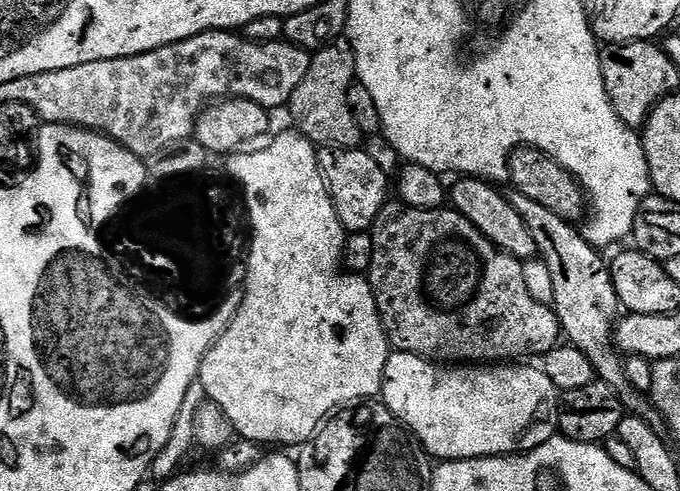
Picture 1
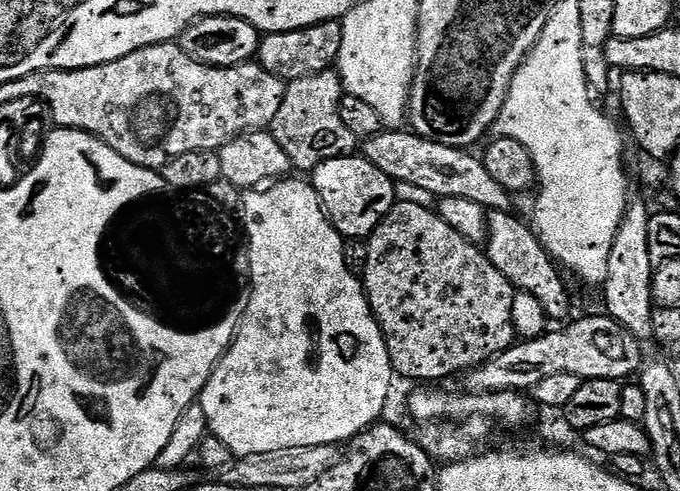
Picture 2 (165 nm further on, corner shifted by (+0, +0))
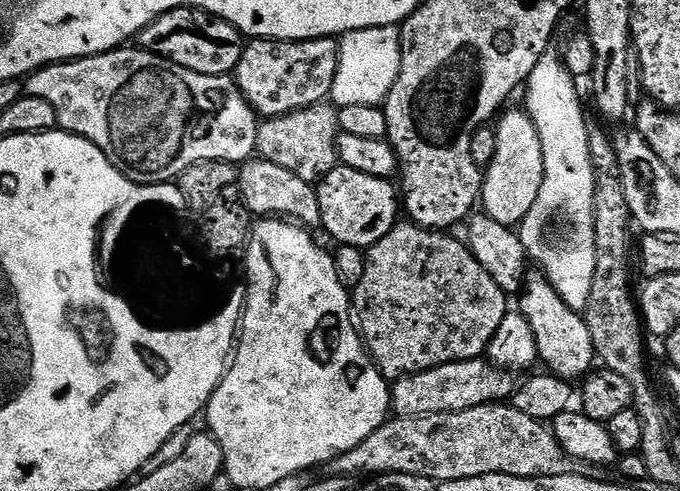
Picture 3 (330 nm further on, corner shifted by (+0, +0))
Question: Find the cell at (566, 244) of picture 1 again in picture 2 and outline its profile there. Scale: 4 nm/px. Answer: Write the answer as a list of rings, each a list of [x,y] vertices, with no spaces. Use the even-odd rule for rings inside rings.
[[[381,130],[377,136],[371,140],[363,141],[362,155],[370,162],[370,166],[378,166],[382,174],[386,174],[397,185],[409,184],[412,188],[417,188],[420,192],[429,192],[435,198],[444,199],[446,197],[467,198],[472,202],[477,202],[489,211],[507,212],[511,209],[511,193],[487,173],[483,161],[467,149],[460,149],[450,146],[442,146],[433,140],[422,138],[417,132],[411,130]]]

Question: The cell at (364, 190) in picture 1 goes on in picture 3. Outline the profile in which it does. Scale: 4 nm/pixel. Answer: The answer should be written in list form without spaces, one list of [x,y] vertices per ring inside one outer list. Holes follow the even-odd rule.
[[[343,166],[330,169],[315,185],[320,224],[336,239],[337,245],[371,248],[374,242],[386,238],[398,222],[402,204],[398,199],[398,188],[391,179],[374,178],[374,174],[362,174]]]

